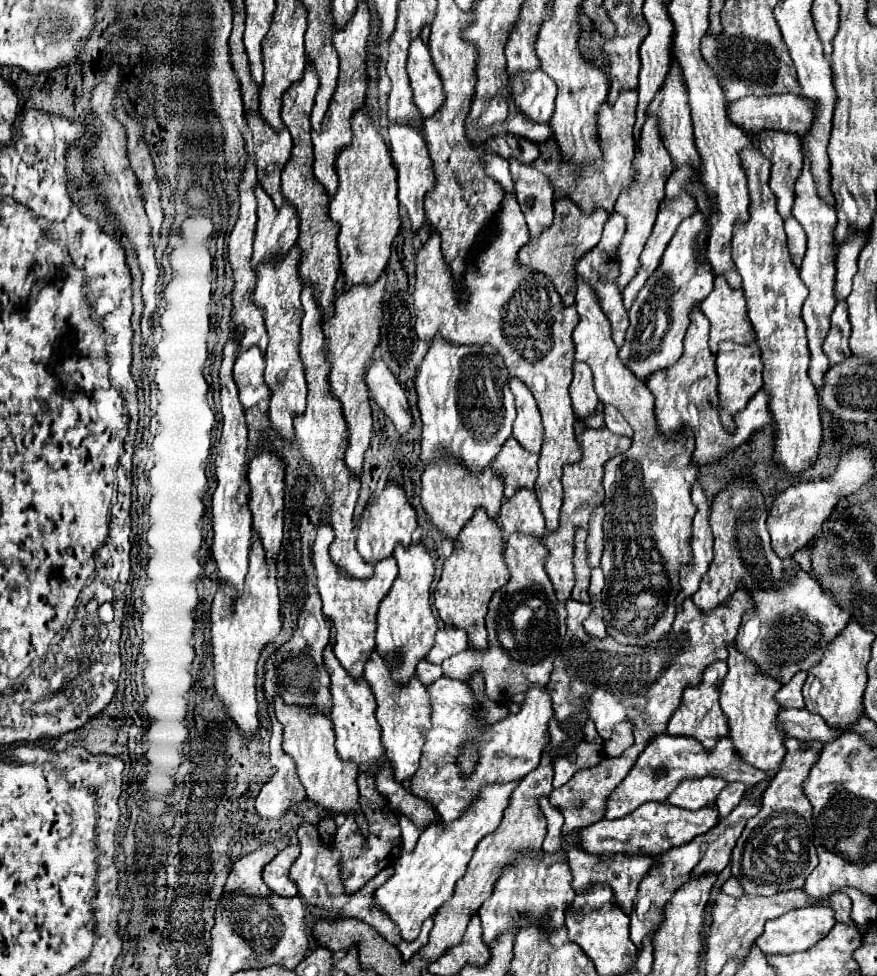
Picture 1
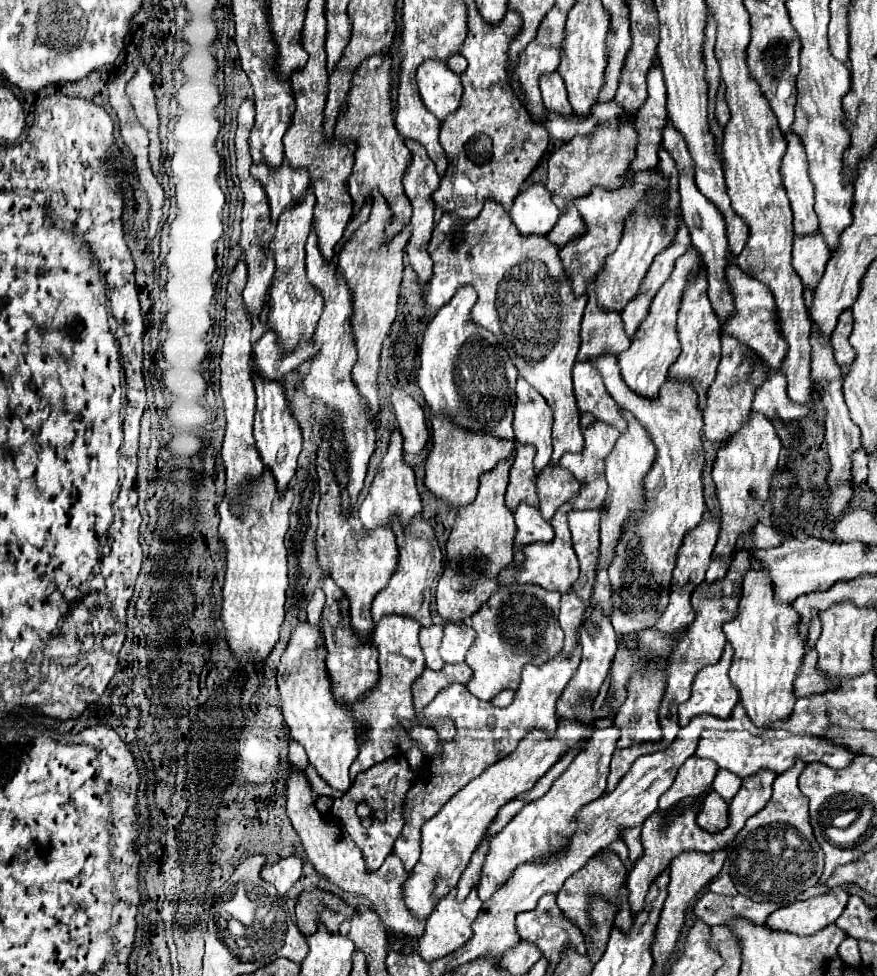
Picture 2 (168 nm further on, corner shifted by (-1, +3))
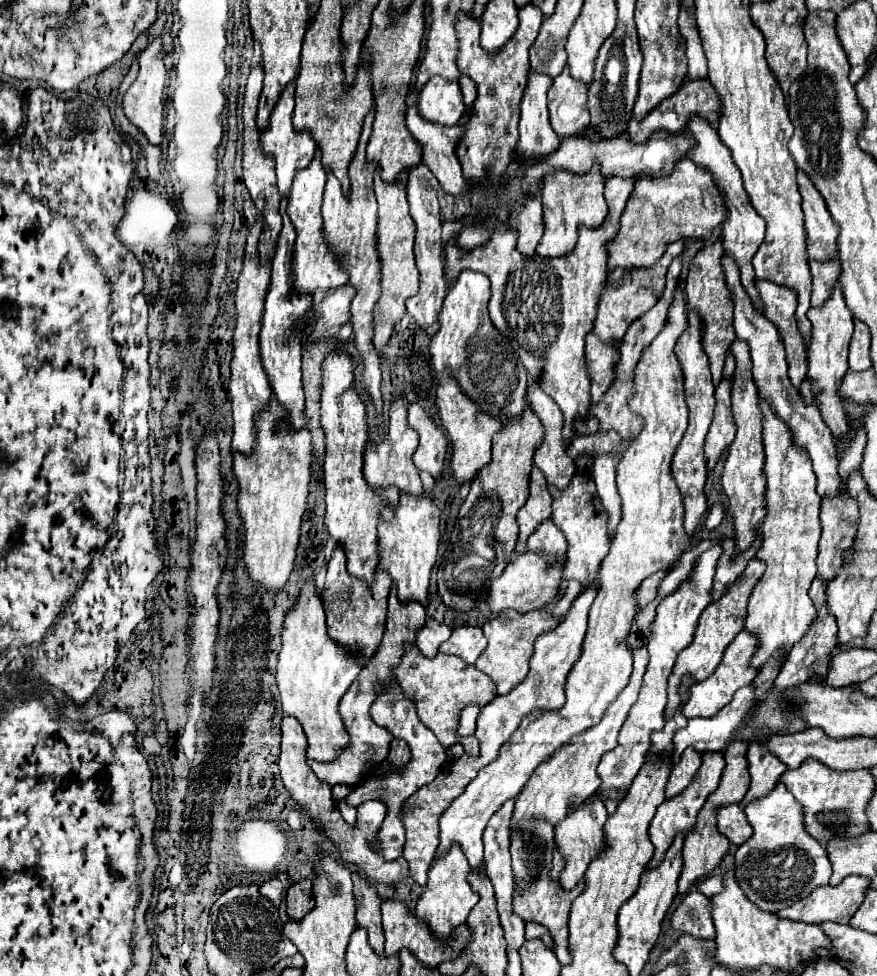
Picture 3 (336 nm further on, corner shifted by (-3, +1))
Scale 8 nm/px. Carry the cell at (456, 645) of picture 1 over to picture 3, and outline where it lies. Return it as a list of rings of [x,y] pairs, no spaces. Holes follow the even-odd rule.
[[[458,626],[452,630],[452,636],[440,646],[440,652],[460,656],[464,662],[474,664],[484,648],[486,648],[486,636],[482,634],[482,628]]]

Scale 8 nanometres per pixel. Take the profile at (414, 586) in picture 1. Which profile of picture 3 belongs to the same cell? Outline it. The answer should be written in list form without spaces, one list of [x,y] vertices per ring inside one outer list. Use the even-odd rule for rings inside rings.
[[[400,494],[400,504],[394,512],[390,508],[382,510],[382,522],[378,526],[382,562],[378,564],[378,572],[386,572],[394,580],[400,602],[420,602],[424,608],[428,606],[430,572],[436,564],[440,546],[438,522],[438,508],[432,504],[430,496],[418,498],[410,494]]]

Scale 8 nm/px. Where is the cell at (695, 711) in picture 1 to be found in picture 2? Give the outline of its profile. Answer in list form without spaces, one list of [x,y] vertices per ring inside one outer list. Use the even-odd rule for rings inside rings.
[[[726,644],[720,662],[714,666],[706,666],[698,672],[692,686],[692,696],[684,704],[680,704],[680,726],[688,724],[696,714],[712,714],[716,718],[730,716],[732,708],[740,700],[740,694],[728,676],[730,664],[732,644]]]

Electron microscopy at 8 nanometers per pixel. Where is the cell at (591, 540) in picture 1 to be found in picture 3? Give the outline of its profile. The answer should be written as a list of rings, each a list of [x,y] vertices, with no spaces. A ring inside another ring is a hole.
[[[676,288],[668,308],[668,322],[652,344],[642,352],[634,370],[634,394],[628,406],[634,414],[644,418],[642,432],[622,454],[616,466],[616,484],[622,498],[622,520],[612,538],[612,548],[598,572],[598,594],[590,606],[588,632],[582,644],[578,662],[566,680],[566,704],[558,712],[536,710],[528,714],[508,744],[502,746],[496,762],[484,766],[478,776],[466,786],[458,800],[454,800],[440,816],[440,844],[436,858],[446,854],[452,844],[458,844],[472,868],[482,862],[482,834],[492,814],[520,790],[534,774],[536,766],[554,756],[554,750],[570,744],[570,740],[602,720],[602,714],[618,698],[632,674],[632,652],[626,646],[626,634],[636,616],[634,590],[644,578],[658,570],[668,570],[680,554],[692,548],[690,538],[682,526],[682,496],[672,480],[670,462],[676,446],[680,444],[688,426],[688,408],[684,402],[682,368],[676,358],[674,346],[686,332],[686,308],[682,292]]]

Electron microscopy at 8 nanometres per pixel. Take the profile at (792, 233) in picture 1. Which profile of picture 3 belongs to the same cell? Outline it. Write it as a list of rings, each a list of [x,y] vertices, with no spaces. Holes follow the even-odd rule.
[[[830,258],[826,262],[816,262],[810,260],[810,274],[812,274],[812,294],[810,294],[810,304],[812,306],[820,306],[828,294],[832,284],[838,280],[840,270],[838,270],[838,260]]]

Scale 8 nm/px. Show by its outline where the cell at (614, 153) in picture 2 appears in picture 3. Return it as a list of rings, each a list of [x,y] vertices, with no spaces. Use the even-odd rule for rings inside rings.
[[[598,162],[586,174],[570,174],[570,170],[556,170],[544,176],[542,206],[544,206],[544,236],[536,248],[540,256],[566,256],[574,250],[578,240],[578,228],[586,224],[588,228],[602,226],[608,206],[604,198],[606,176],[600,172]]]

